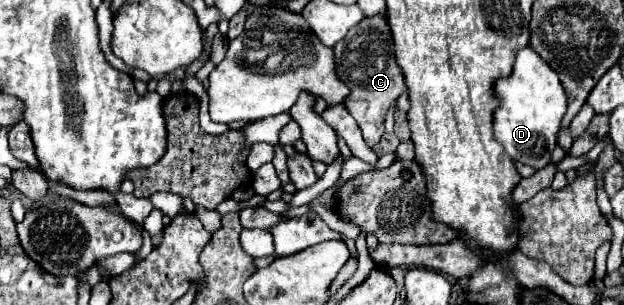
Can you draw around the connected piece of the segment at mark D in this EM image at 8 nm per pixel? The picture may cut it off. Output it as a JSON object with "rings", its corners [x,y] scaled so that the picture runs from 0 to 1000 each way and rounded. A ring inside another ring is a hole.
{"rings":[[[841,151],[825,184],[822,236],[793,269],[790,321],[800,334],[790,361],[793,459],[822,525],[848,538],[857,557],[877,544],[883,498],[893,479],[896,400],[909,361],[909,315],[896,249],[870,203],[864,177]]]}

